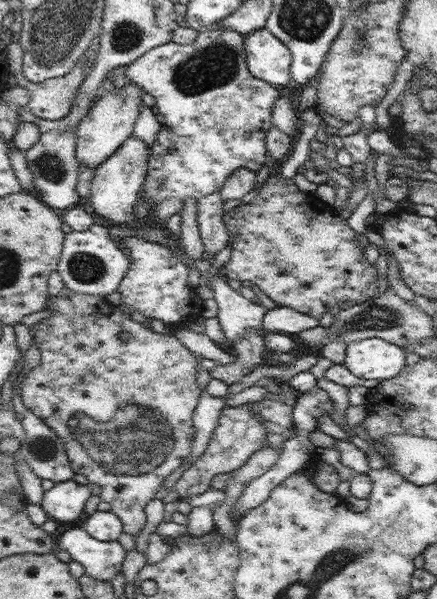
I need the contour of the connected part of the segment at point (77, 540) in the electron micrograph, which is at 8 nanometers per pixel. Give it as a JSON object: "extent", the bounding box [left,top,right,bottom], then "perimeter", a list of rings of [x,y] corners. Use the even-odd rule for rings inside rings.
{"extent":[57,527,126,581],"perimeter":[[[79,527],[65,531],[58,539],[57,550],[66,550],[90,577],[111,581],[121,572],[126,557],[121,543],[98,541]]]}

